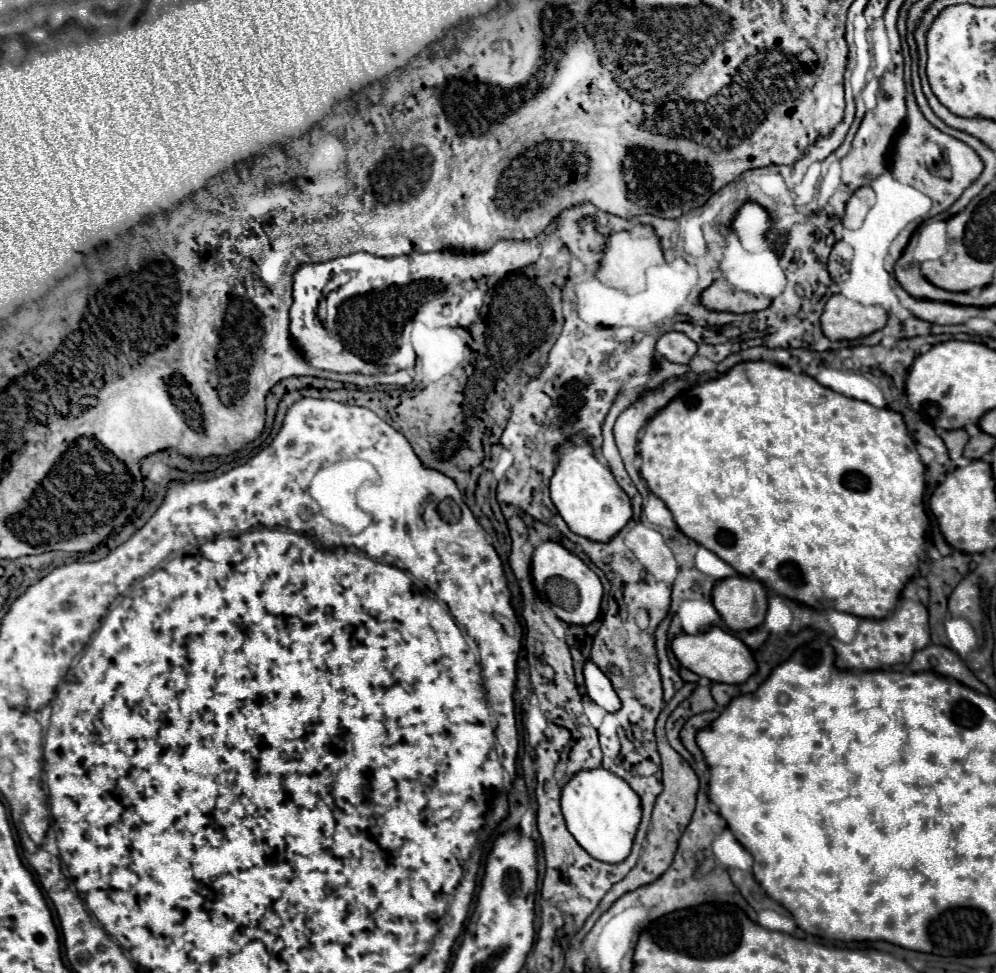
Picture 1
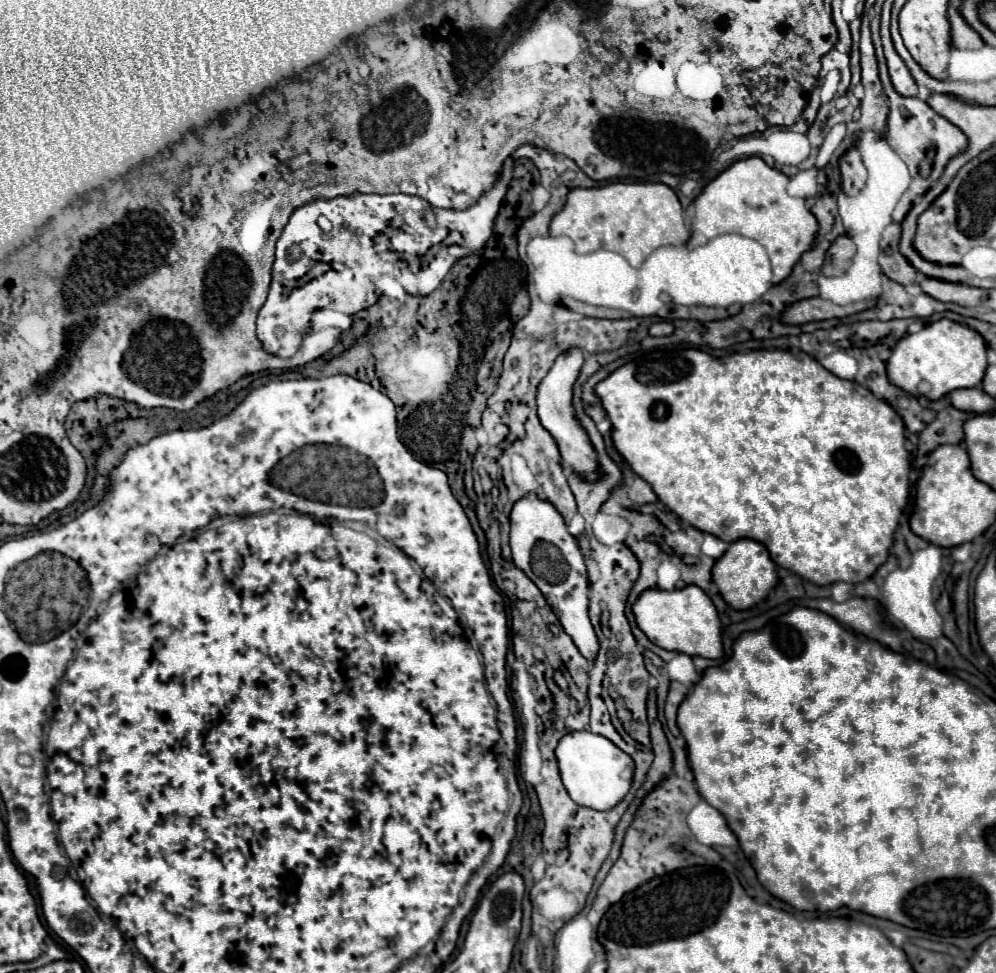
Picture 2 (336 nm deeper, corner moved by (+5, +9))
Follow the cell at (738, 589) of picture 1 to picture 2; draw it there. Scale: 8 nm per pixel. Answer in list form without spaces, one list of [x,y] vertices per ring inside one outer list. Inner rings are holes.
[[[751,539],[733,541],[731,547],[725,551],[725,555],[715,561],[711,573],[713,573],[713,581],[715,581],[721,597],[725,599],[725,603],[737,611],[757,605],[761,599],[765,599],[769,595],[769,591],[777,583],[775,563],[771,561],[769,551],[761,543],[751,541]]]

